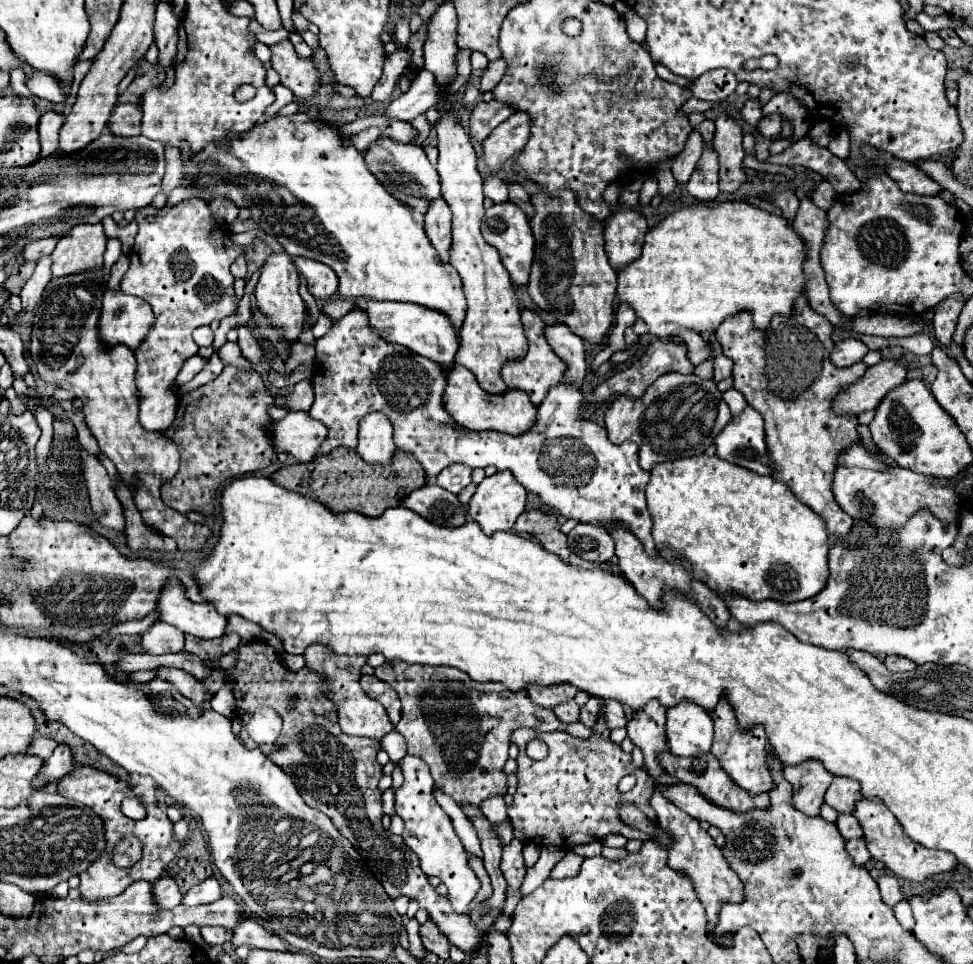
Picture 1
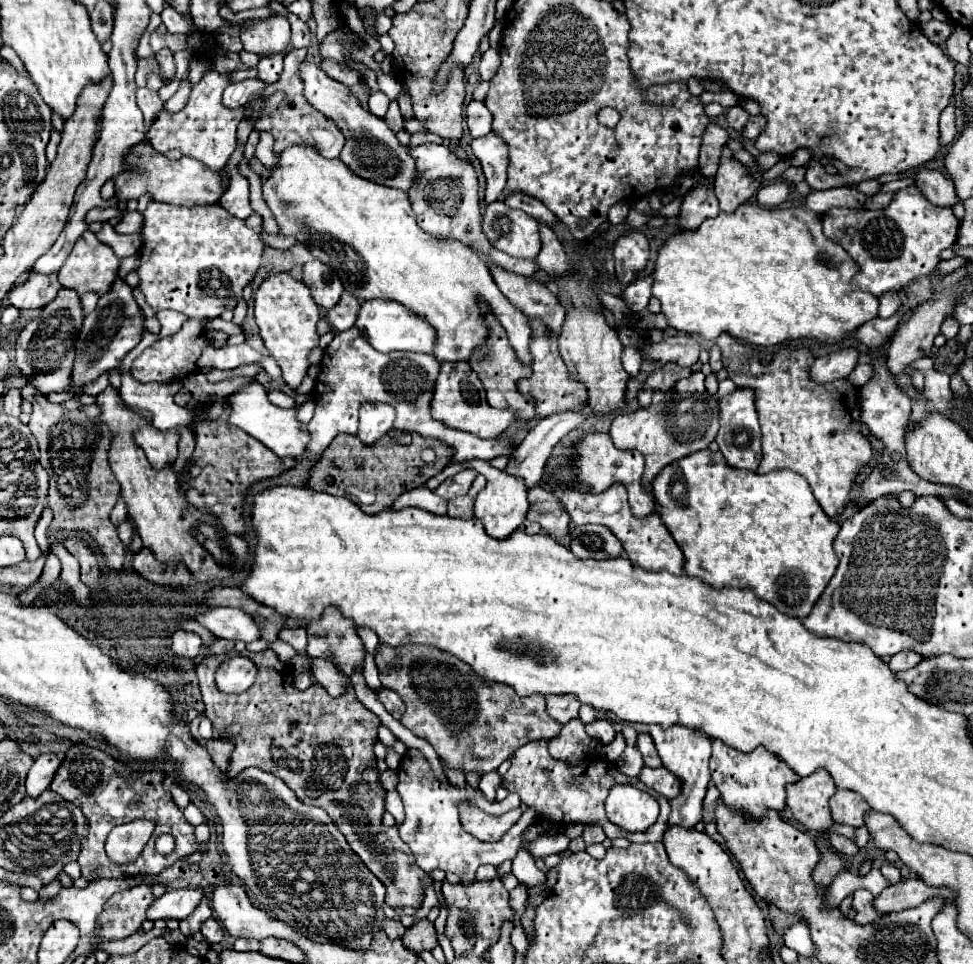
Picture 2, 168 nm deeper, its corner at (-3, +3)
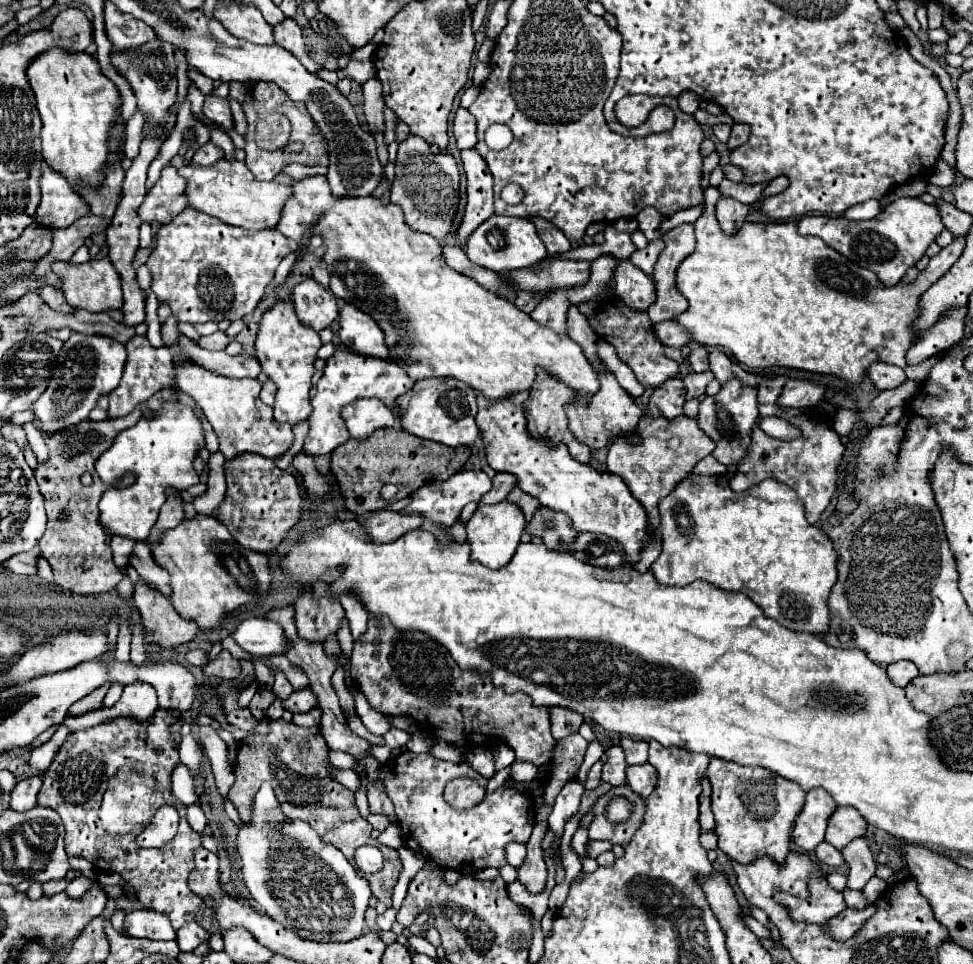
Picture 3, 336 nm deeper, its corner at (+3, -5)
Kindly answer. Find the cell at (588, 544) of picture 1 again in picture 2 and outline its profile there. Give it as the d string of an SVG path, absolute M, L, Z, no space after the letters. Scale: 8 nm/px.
M578 525L570 533L570 549L582 559L610 559L622 553L620 541L602 525Z

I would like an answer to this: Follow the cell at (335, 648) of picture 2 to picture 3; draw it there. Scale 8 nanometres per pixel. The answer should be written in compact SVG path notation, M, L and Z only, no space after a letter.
M298 595L292 607L298 635L310 643L324 643L324 637L336 633L344 619L342 605L332 603L332 599L308 599L308 595Z

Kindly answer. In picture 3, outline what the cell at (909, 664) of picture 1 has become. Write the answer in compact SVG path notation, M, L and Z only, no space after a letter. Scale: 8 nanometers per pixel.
M896 661L888 665L886 671L888 671L890 681L898 687L906 687L918 675L918 667L912 661Z

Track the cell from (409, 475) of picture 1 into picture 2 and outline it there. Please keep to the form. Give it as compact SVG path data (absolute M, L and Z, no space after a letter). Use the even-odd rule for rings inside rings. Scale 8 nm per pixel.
M392 429L386 437L376 441L372 447L364 445L354 435L346 435L346 433L338 435L330 443L330 447L324 451L324 455L310 469L306 487L310 487L314 491L324 491L324 493L330 493L330 495L348 497L348 499L356 499L354 495L350 495L348 489L358 487L362 491L376 493L376 503L360 505L366 513L380 513L382 509L390 509L398 495L402 495L404 491L414 489L414 487L424 485L428 479L432 479L436 473L440 473L448 465L448 459L452 455L452 451L440 441L424 439L416 433L412 433L412 437L410 437L412 441L406 447L406 445L396 441L396 435L402 435L402 433ZM424 449L432 449L434 453L438 453L438 457L432 463L424 463L422 457L420 457L420 453Z

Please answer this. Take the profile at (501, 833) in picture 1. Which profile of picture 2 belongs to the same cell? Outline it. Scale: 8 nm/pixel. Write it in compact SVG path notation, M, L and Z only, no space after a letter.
M408 749L402 765L400 765L400 781L398 781L398 793L402 797L404 809L406 809L406 819L400 825L400 837L402 841L406 841L406 845L412 849L416 865L420 869L434 871L434 869L442 869L446 873L454 873L460 877L462 885L470 885L476 883L476 869L480 863L492 863L492 865L500 865L506 859L514 859L516 851L520 847L520 835L522 831L536 823L536 813L530 809L524 809L522 817L518 819L518 823L514 823L514 827L496 843L486 843L480 841L476 837L472 837L470 833L464 831L462 823L460 823L460 815L458 815L458 803L470 803L476 807L480 807L482 811L490 813L490 815L502 815L511 811L513 803L502 803L494 801L490 803L480 791L472 789L470 785L464 789L456 789L452 785L440 785L440 781L436 779L436 775L430 771L430 765L426 761L426 757L418 751L418 749Z

